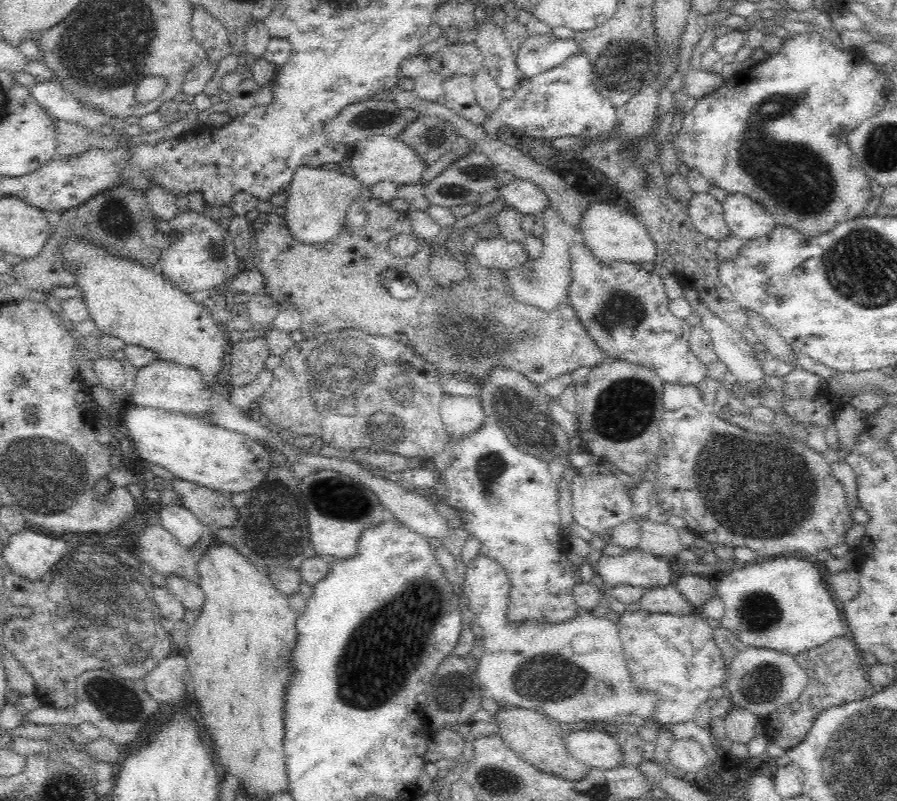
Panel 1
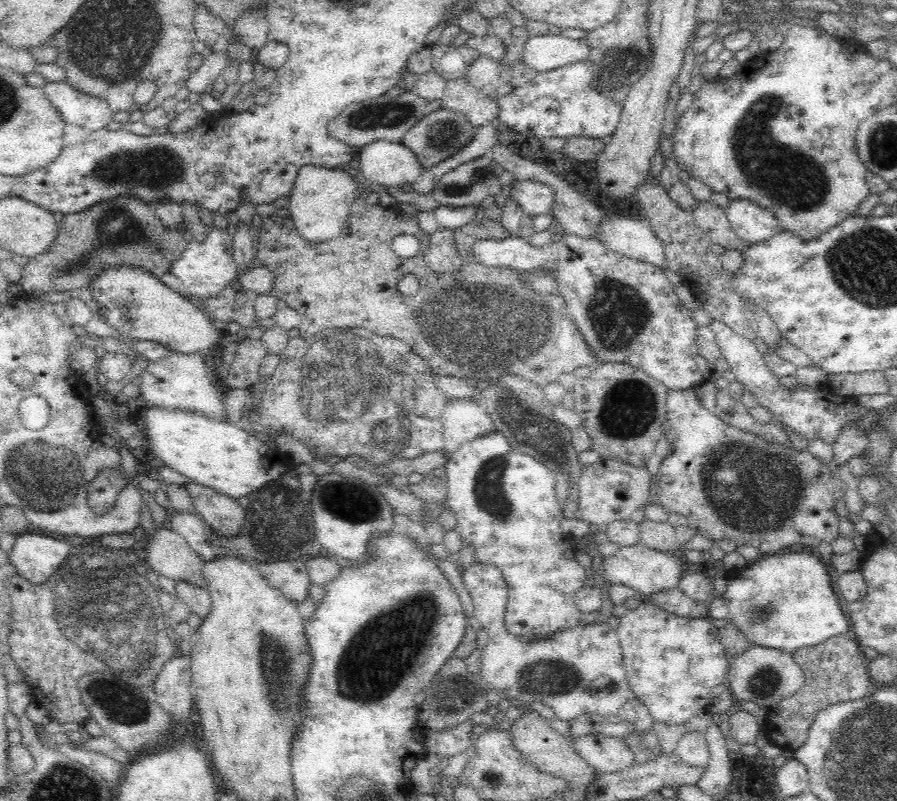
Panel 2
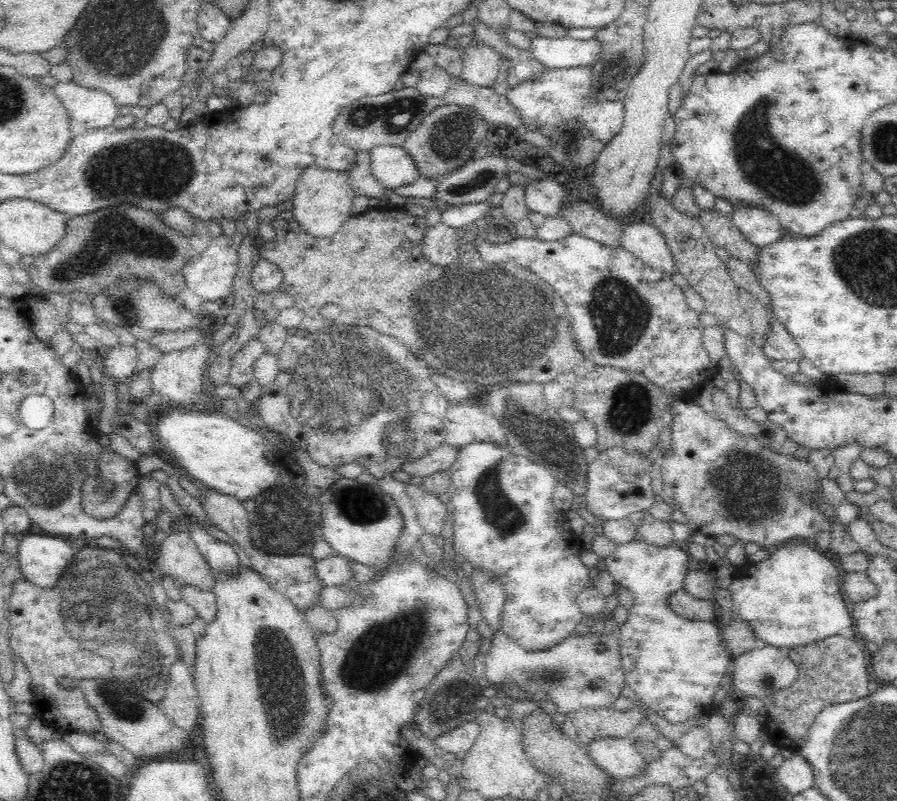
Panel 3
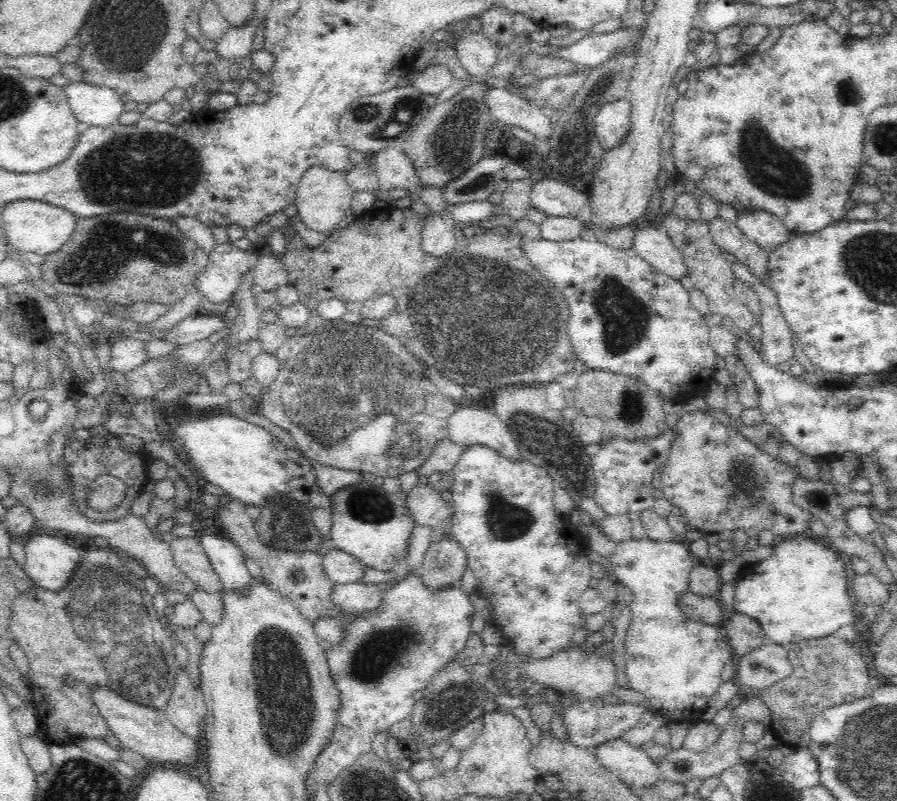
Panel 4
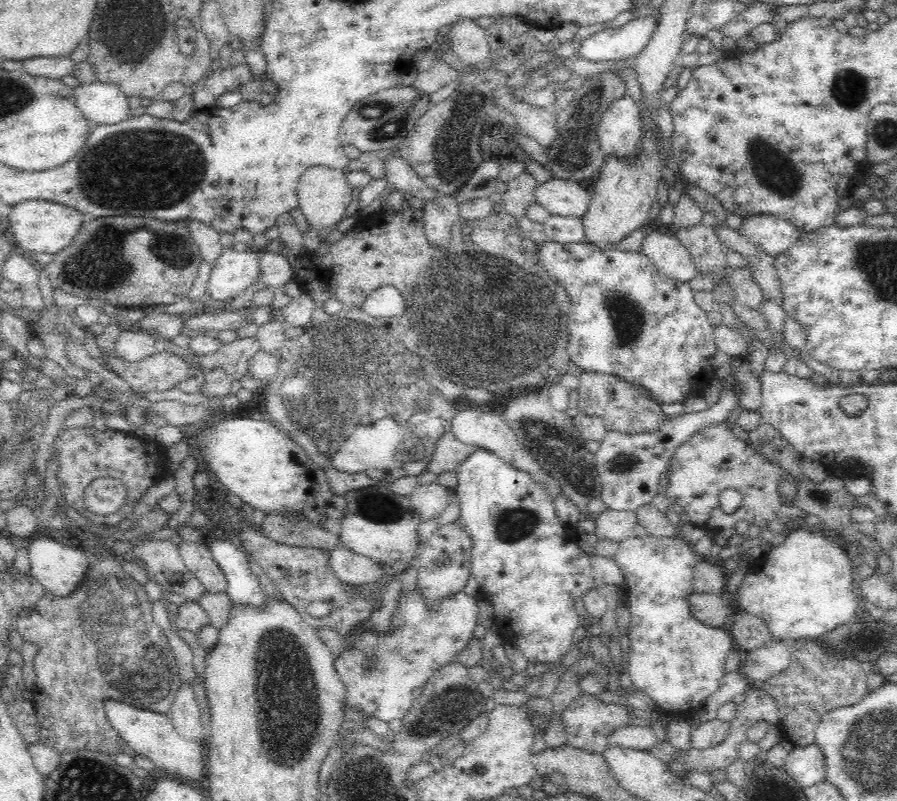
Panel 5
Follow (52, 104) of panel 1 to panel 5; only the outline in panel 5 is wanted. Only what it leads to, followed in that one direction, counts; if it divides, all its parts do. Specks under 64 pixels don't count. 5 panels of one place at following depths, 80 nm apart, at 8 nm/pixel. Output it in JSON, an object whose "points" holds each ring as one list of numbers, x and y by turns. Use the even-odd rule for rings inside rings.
{"points":[[80,83,73,89,76,107,94,125,114,125,128,119,127,97,112,84]]}

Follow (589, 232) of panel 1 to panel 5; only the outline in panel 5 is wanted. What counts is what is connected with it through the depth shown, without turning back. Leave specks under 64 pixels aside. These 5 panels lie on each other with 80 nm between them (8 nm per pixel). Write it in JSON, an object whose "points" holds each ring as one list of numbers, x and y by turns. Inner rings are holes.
{"points":[[651,232,645,235,639,252,674,280,688,282,698,275,688,251,669,233]]}

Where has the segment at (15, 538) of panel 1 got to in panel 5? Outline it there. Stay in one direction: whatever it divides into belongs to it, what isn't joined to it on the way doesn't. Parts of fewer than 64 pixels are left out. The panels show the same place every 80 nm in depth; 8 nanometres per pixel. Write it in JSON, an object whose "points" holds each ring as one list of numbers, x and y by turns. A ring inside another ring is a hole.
{"points":[[40,532,32,538,32,543,27,547,28,557,30,559,31,576,38,580,39,584,52,595,58,597,68,596,77,585,80,585,81,578,88,571,88,560,86,556,66,544,60,544,54,538,48,538,46,532]]}

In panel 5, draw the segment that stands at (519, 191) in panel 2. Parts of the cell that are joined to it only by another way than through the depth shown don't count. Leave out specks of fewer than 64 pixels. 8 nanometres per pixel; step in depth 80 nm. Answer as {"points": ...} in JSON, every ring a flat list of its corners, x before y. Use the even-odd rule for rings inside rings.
{"points":[[556,177,538,184,533,192,534,202,546,208,551,215,580,217,586,214,591,192,576,181]]}

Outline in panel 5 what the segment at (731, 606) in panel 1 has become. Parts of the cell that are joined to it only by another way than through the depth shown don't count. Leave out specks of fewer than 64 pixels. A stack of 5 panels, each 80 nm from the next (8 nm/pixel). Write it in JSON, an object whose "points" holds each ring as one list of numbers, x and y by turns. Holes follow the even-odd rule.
{"points":[[804,525,788,530,784,541,772,546,764,564,746,573,735,593,734,605,761,618,774,641,821,638,860,612,851,556,824,531,810,530]]}

